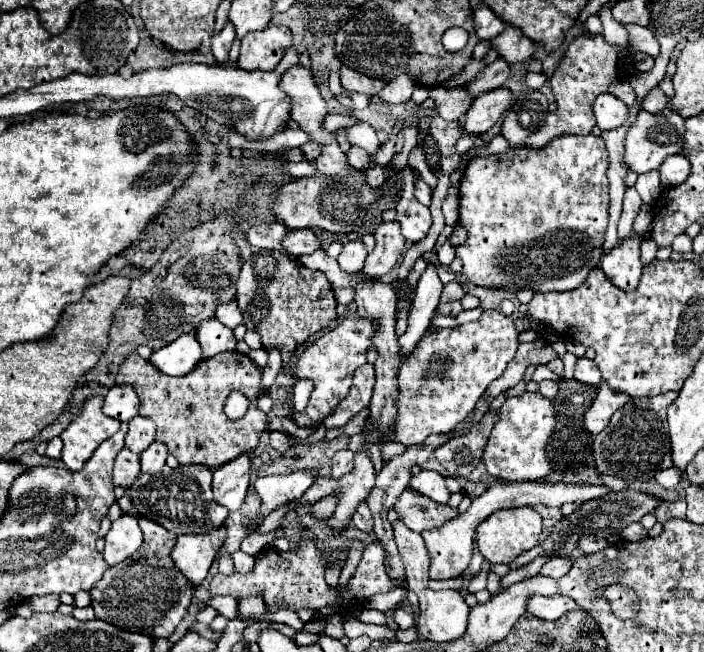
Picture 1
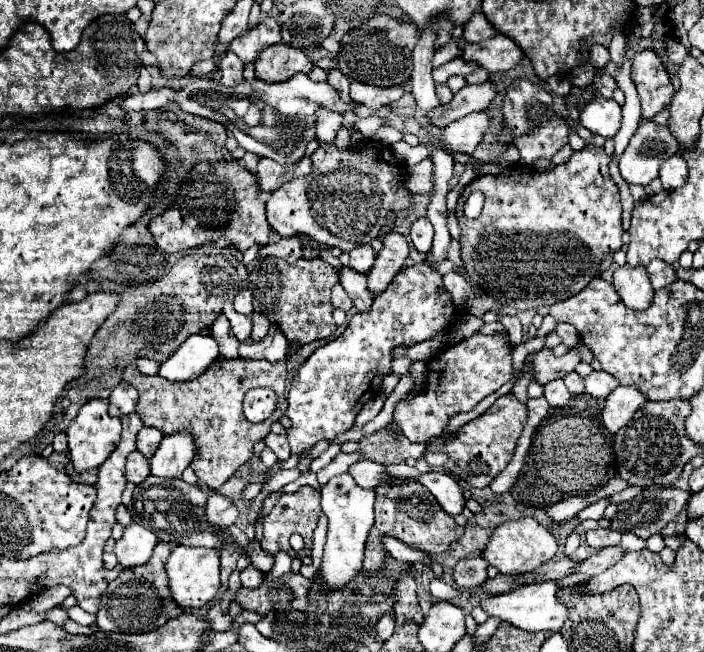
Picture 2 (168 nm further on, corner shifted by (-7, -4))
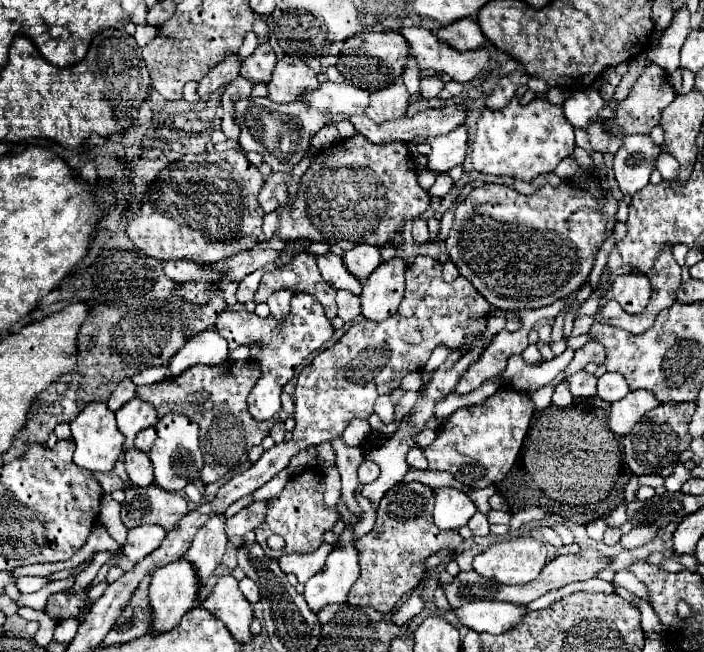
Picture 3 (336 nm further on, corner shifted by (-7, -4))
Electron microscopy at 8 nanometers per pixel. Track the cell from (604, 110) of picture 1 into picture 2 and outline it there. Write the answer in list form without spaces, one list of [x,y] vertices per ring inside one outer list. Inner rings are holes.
[[[594,98],[580,110],[580,124],[602,138],[612,138],[620,130],[620,120],[622,112],[614,100]]]

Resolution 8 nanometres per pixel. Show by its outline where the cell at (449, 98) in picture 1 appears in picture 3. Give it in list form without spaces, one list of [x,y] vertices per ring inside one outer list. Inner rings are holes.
[[[426,76],[420,82],[420,94],[422,94],[424,100],[438,98],[440,92],[442,92],[442,88],[444,88],[444,82],[440,78],[436,78],[436,76]]]

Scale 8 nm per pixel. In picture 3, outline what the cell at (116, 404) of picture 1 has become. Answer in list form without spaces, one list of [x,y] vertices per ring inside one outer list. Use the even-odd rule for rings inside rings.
[[[130,378],[122,380],[122,382],[118,384],[118,388],[112,392],[112,396],[110,396],[110,400],[108,400],[108,408],[110,408],[112,412],[120,410],[126,402],[130,402],[130,400],[136,396],[134,390],[136,390],[136,386],[134,386],[134,382],[132,382]]]

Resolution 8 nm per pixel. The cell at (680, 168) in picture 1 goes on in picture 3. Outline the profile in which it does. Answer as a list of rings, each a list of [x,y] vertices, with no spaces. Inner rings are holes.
[[[662,152],[662,154],[656,158],[656,168],[658,168],[658,172],[662,174],[662,178],[668,180],[668,182],[676,180],[676,178],[678,178],[678,172],[680,172],[678,160],[676,160],[674,156],[670,156],[668,152]]]

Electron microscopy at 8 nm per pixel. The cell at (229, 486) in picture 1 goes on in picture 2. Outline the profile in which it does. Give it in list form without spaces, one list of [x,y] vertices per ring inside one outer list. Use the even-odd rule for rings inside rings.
[[[212,492],[212,496],[206,502],[206,520],[212,526],[222,528],[222,526],[232,526],[236,518],[238,518],[236,504],[228,496]]]

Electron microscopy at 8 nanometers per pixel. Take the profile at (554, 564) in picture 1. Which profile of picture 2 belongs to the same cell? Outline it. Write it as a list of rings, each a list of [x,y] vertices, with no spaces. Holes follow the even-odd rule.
[[[618,544],[618,546],[612,546],[612,548],[604,548],[604,550],[600,550],[598,554],[590,556],[588,560],[580,562],[580,564],[576,566],[576,570],[578,570],[580,574],[598,576],[600,572],[604,572],[604,570],[608,570],[612,564],[616,564],[624,554],[626,554],[626,550],[624,550],[620,544]]]

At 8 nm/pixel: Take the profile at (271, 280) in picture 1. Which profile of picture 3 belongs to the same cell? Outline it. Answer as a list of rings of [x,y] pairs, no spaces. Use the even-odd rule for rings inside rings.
[[[300,252],[292,258],[292,262],[274,270],[266,270],[256,290],[254,302],[256,304],[266,302],[272,292],[282,290],[282,288],[288,288],[292,292],[308,290],[310,294],[318,298],[322,306],[330,306],[330,318],[336,316],[336,304],[334,304],[336,290],[328,282],[322,280],[316,266],[316,256],[308,252]]]

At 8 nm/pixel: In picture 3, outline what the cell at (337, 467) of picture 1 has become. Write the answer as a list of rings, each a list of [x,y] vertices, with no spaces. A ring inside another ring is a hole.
[[[364,460],[364,462],[360,464],[360,468],[358,468],[358,482],[360,482],[360,486],[366,486],[366,484],[374,482],[374,480],[378,478],[378,472],[380,472],[378,464]]]

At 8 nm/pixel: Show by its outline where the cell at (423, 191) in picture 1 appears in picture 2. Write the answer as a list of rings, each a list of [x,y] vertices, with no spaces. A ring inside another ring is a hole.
[[[426,158],[408,170],[406,184],[412,194],[422,194],[422,192],[430,192],[434,188],[432,178],[434,178],[434,164],[430,158]]]

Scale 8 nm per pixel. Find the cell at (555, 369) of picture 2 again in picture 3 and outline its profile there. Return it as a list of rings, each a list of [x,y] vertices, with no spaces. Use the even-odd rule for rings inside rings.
[[[588,340],[582,348],[578,348],[578,350],[574,352],[572,362],[566,366],[566,370],[564,370],[566,380],[568,380],[568,376],[580,372],[588,362],[602,364],[604,358],[606,358],[606,350],[604,350],[604,346],[602,346],[600,342],[596,342],[596,340]]]

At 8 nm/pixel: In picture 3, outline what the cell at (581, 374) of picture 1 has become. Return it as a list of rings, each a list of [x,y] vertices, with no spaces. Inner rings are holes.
[[[606,372],[604,376],[598,378],[598,390],[596,390],[596,396],[606,400],[606,402],[614,402],[614,400],[620,400],[624,398],[626,394],[630,392],[624,376],[620,374],[610,374]]]

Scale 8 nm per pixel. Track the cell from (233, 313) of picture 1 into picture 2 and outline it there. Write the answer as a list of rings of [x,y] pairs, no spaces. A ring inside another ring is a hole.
[[[242,290],[238,296],[236,296],[236,300],[234,300],[234,310],[236,312],[240,312],[240,314],[252,314],[254,310],[252,310],[252,292],[248,292],[248,290]]]

